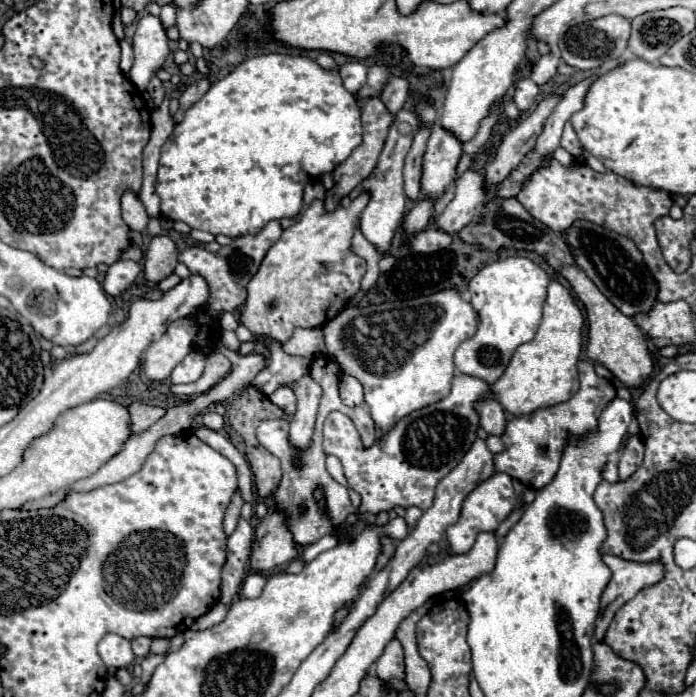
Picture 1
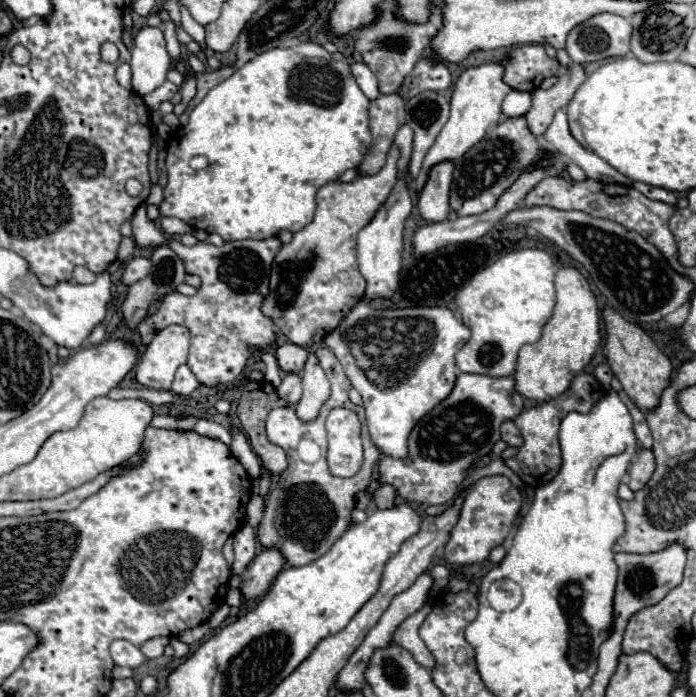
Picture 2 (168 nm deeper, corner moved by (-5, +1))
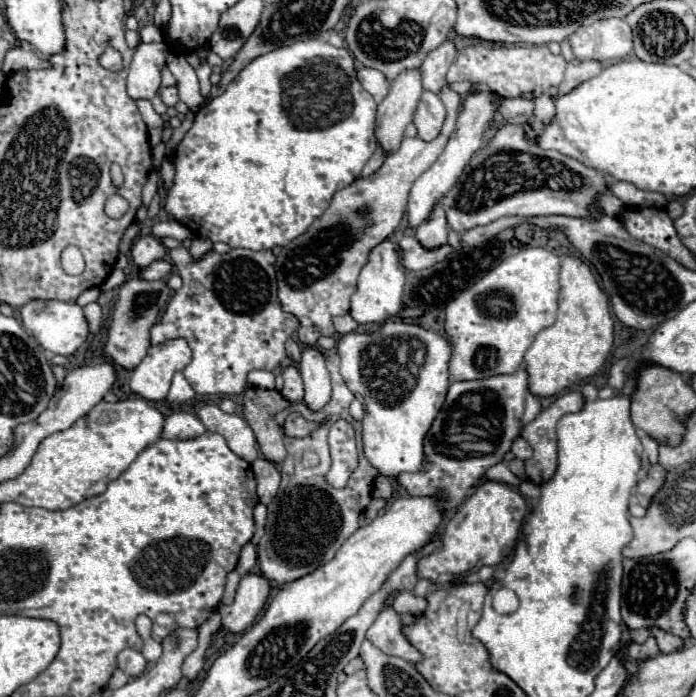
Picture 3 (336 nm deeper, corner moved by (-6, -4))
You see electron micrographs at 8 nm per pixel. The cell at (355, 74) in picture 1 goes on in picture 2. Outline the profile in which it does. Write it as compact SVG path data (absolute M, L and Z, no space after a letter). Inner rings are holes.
M358 62L358 64L352 64L352 74L358 82L358 86L362 88L362 92L370 98L370 100L376 100L380 96L380 90L378 90L378 80L374 76L374 72L364 64L364 62Z

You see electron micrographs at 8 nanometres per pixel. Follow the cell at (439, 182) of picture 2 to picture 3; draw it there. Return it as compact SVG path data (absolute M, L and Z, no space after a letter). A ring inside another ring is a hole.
M437 203L437 209L433 209L433 213L429 215L429 221L423 221L417 227L417 235L415 237L419 239L419 243L423 247L431 249L431 247L447 243L447 233L449 233L449 225L445 221L443 205Z

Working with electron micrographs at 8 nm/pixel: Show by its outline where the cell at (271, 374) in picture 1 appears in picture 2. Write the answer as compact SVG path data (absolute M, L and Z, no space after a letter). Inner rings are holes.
M286 342L282 346L276 348L276 358L278 358L278 366L284 372L300 372L300 368L304 368L306 358L308 358L308 350L300 348L292 342Z

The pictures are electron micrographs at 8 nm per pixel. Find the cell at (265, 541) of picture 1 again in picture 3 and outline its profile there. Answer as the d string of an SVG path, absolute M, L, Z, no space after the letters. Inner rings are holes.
M247 573L241 577L233 605L221 605L219 613L223 617L223 627L231 633L241 633L249 629L263 609L271 591L271 581L261 573Z

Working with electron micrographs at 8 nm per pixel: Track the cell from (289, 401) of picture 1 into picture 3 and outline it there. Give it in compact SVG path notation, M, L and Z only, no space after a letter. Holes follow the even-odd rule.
M293 365L287 367L283 371L283 381L285 381L285 385L281 389L281 395L291 403L303 401L303 381L301 381L301 375L299 375L297 367L293 367Z

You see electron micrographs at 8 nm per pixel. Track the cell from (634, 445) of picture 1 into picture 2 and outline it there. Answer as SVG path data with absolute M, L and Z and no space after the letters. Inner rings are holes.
M642 450L638 454L638 460L632 464L628 476L630 476L630 490L632 492L638 492L640 488L644 488L644 484L652 478L654 474L654 468L656 468L656 462L654 462L654 454L652 450Z

